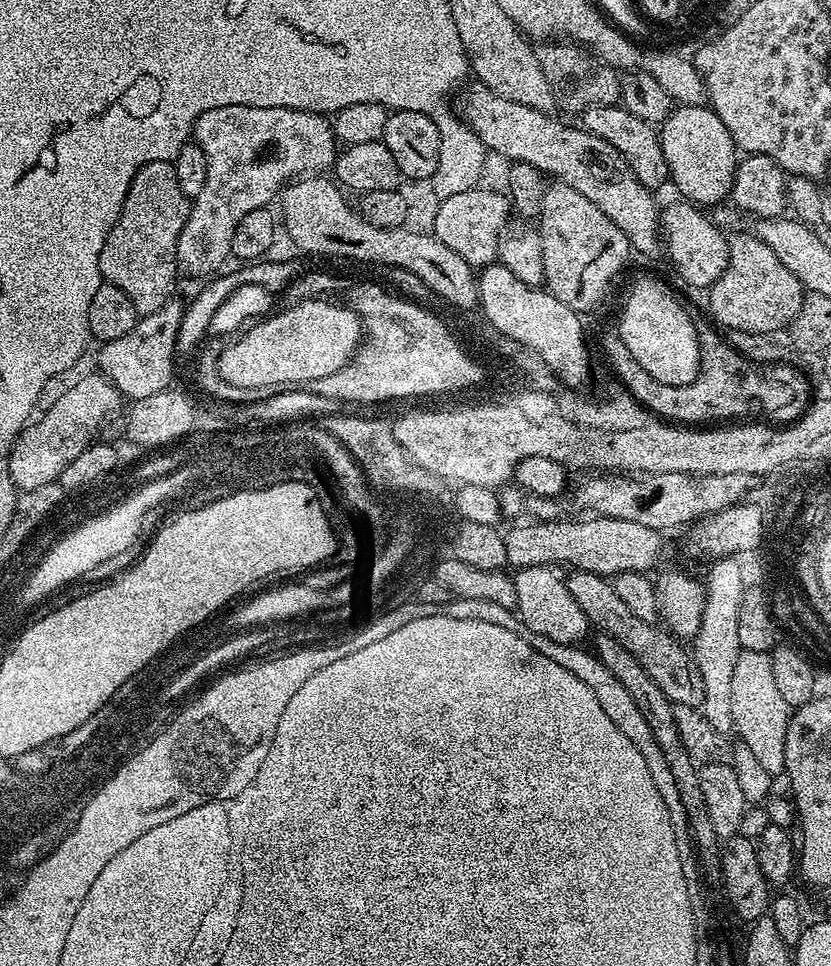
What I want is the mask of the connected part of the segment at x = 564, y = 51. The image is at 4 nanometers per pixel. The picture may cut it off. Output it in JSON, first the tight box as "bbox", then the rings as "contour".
{"bbox":[536,42,621,114],"contour":[[[544,42],[536,48],[536,57],[561,109],[564,107],[568,112],[583,114],[587,108],[610,106],[621,99],[621,77],[617,69],[611,68],[581,45],[571,42]]]}

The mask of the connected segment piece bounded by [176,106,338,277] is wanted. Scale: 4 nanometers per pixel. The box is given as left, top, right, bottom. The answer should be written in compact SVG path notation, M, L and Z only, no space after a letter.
M222 106L206 110L196 119L194 142L206 154L206 186L194 198L186 226L182 226L176 258L183 271L204 277L224 268L224 259L232 256L234 230L250 210L269 207L289 182L301 176L327 173L338 155L329 117L293 108Z

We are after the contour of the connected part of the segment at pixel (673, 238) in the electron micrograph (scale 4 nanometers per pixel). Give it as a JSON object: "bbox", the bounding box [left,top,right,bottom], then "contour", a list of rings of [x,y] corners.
{"bbox":[660,202,729,290],"contour":[[[679,202],[680,204],[672,204],[669,208],[663,209],[660,218],[660,231],[662,233],[662,248],[666,253],[668,251],[668,260],[676,267],[676,272],[689,284],[692,288],[701,288],[707,290],[711,288],[714,282],[718,282],[718,278],[722,278],[722,274],[728,268],[728,242],[729,237],[724,236],[724,232],[711,220],[708,216],[703,216],[701,209],[691,202]]]}

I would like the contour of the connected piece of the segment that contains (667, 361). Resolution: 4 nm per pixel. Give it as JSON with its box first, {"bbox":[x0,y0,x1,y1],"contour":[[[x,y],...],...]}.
{"bbox":[618,276,700,386],"contour":[[[644,276],[628,292],[624,309],[620,312],[618,331],[626,350],[634,354],[634,362],[670,386],[682,386],[694,382],[700,372],[700,347],[694,330],[692,312],[680,305],[680,300],[660,280]]]}

